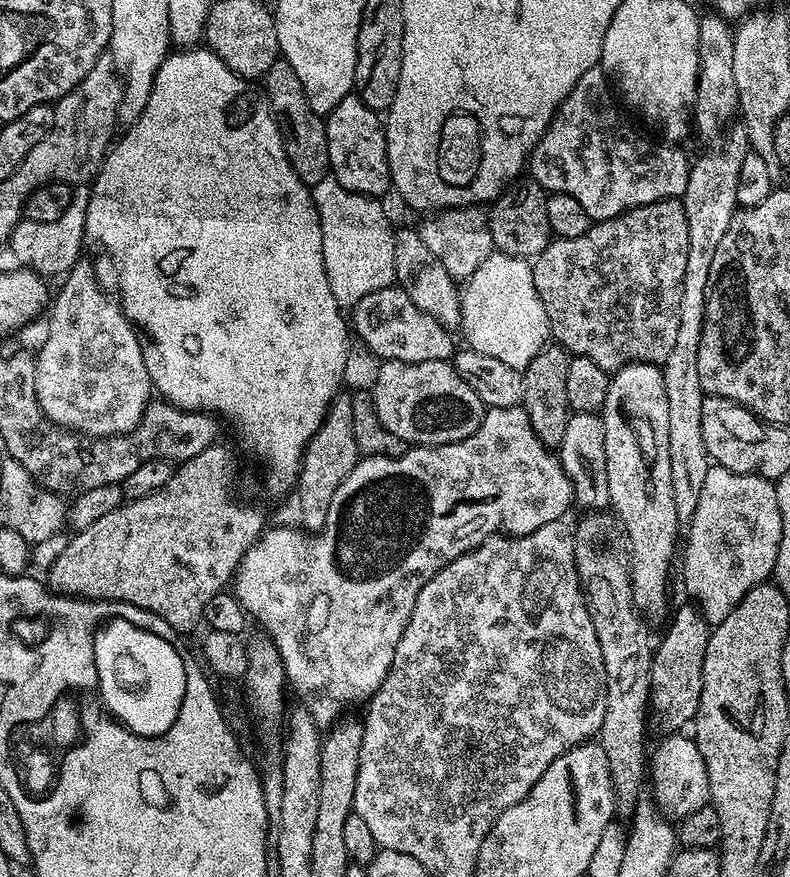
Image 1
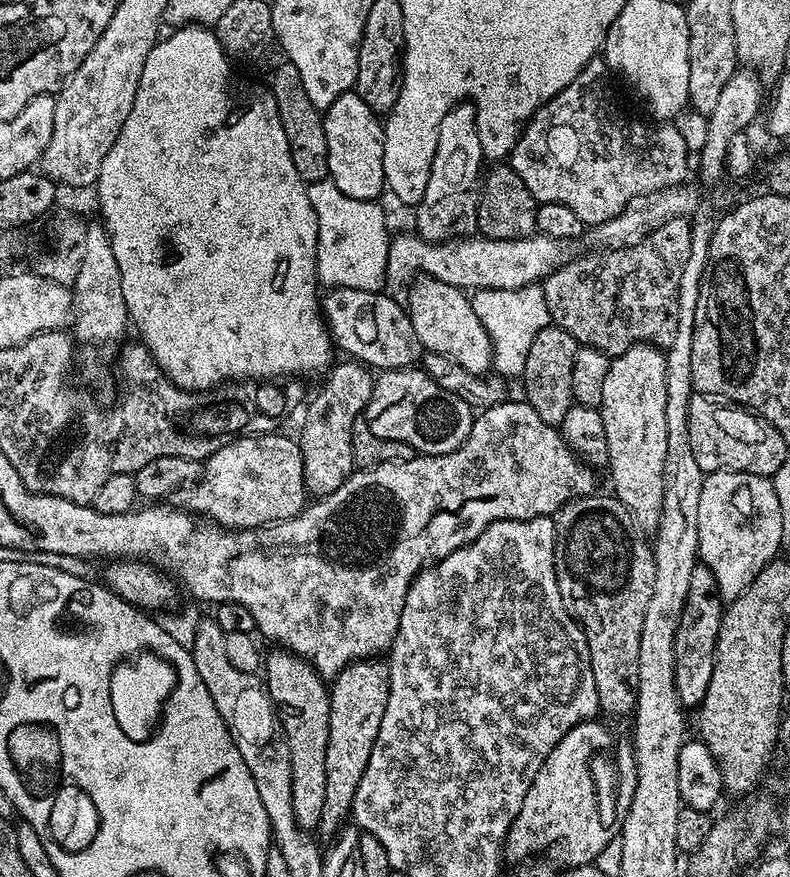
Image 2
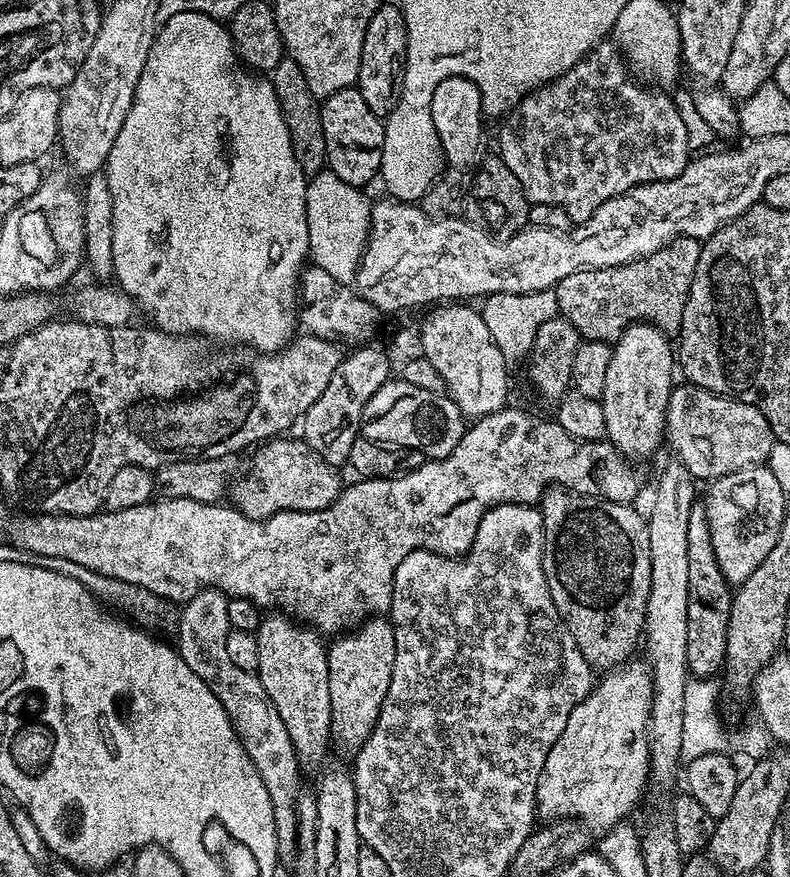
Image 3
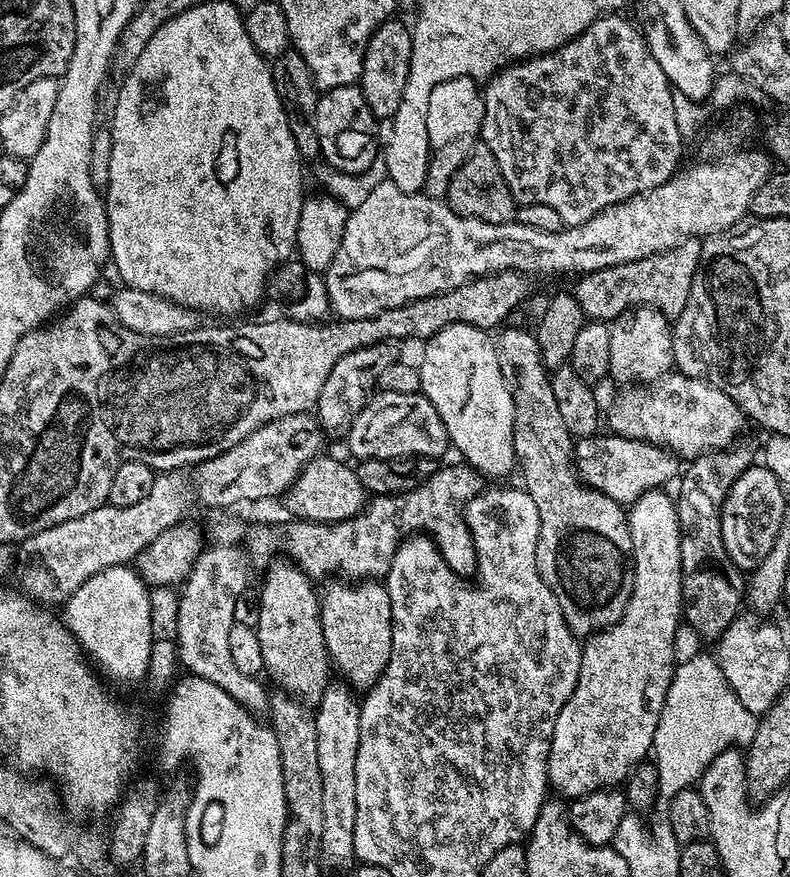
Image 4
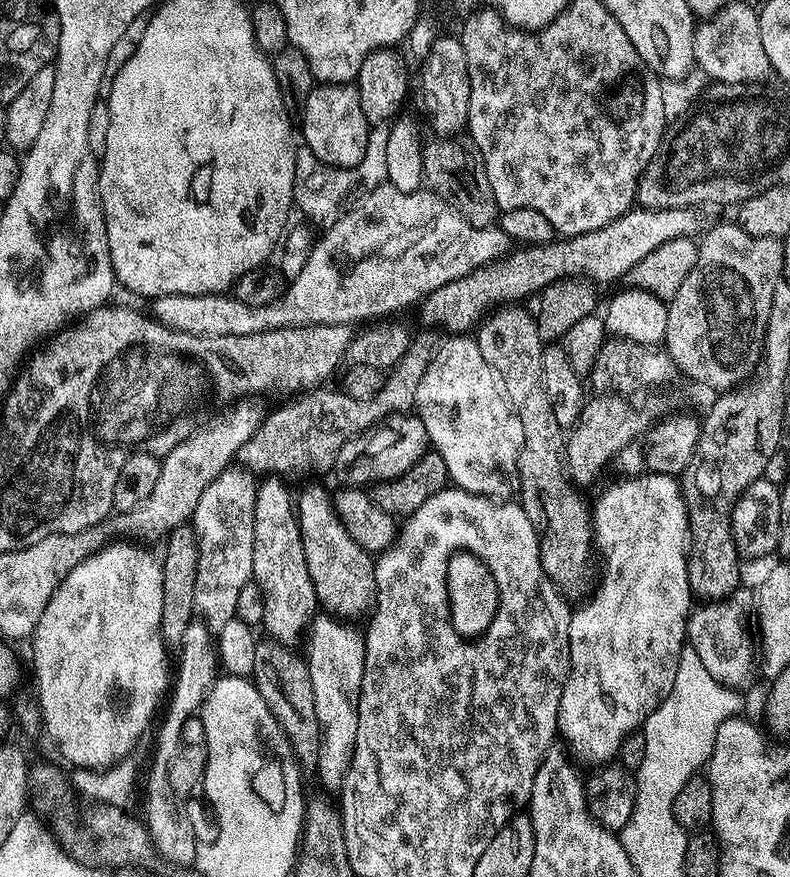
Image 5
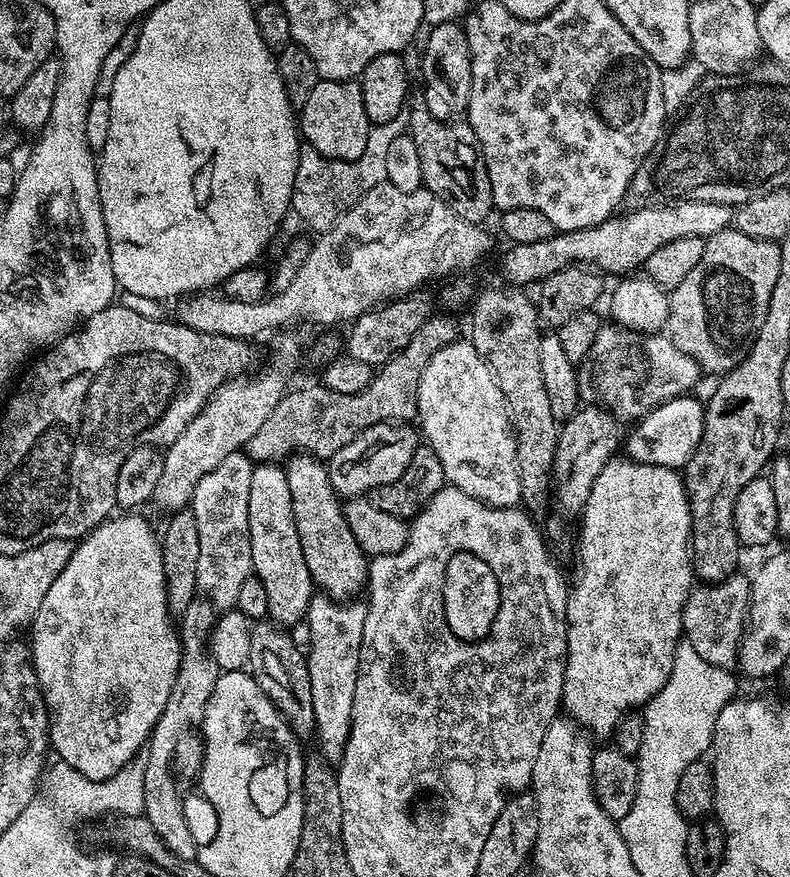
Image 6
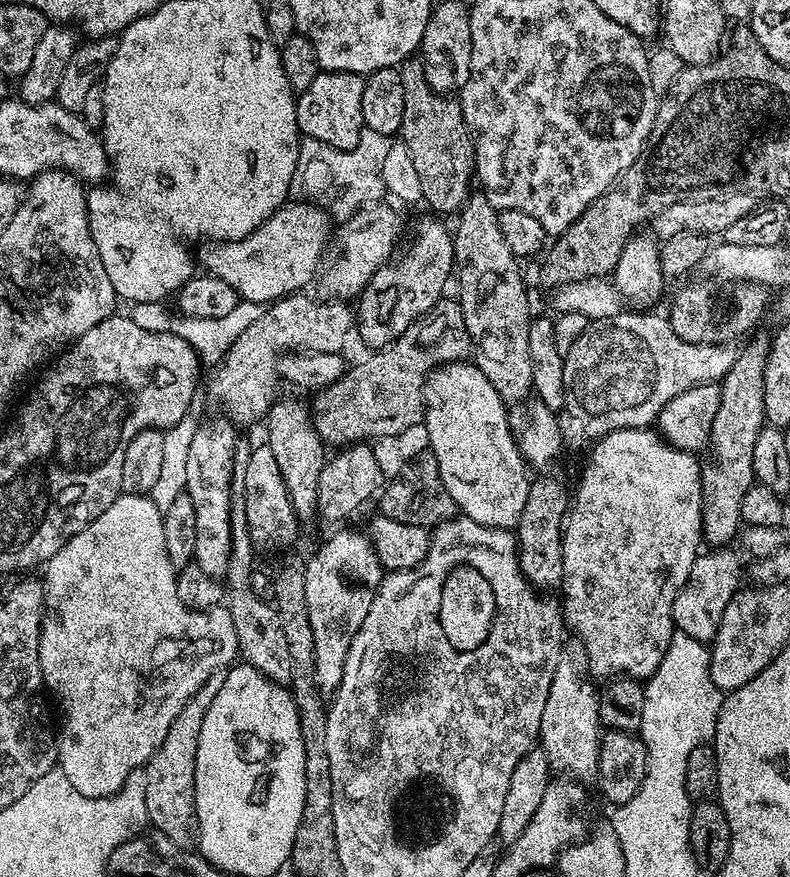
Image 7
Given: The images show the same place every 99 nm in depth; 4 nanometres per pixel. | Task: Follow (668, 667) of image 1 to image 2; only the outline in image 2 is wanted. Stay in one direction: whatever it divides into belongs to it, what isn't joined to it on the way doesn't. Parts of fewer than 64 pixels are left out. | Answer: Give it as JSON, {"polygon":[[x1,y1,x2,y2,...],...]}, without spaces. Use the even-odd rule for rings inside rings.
{"polygon":[[697,563,694,574,690,578,686,606,682,606,682,618,678,622,676,635,674,678,678,698,685,709,699,709,700,703,706,698,706,686,710,686,710,674,714,674,718,630,722,626,725,607,725,601,720,598,718,582,714,582,714,574,710,574,705,564]]}

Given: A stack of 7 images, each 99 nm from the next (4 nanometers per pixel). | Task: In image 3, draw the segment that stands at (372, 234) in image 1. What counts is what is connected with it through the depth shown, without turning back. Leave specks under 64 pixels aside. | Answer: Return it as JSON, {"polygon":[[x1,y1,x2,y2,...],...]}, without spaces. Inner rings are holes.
{"polygon":[[331,170,313,172,308,176,306,186,306,226,310,234,308,256,315,267,326,270,326,274,338,278,342,283,351,285,360,271,360,259,364,257,364,247,368,244,368,235,372,229,373,201,364,197,361,189,350,186,338,178]]}

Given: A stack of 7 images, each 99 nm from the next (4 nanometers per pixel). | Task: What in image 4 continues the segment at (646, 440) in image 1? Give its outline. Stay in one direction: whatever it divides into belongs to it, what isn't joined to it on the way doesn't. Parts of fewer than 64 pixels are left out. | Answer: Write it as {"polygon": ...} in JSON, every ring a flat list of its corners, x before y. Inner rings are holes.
{"polygon":[[631,308,610,324,610,376,620,386,636,386,639,380,655,382,673,371,672,324,653,308]]}

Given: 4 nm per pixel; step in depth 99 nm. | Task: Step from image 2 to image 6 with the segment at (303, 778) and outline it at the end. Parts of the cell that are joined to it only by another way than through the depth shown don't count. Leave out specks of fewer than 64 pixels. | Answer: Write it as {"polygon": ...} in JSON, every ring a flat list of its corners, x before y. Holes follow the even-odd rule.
{"polygon":[[260,462,250,474,250,554,255,576,262,578,263,592,270,597,269,617,277,625,289,626,305,619,308,603,314,595,310,570,302,558,302,542,298,542,298,526,294,526,294,506,290,506,290,486,283,467,276,462]]}

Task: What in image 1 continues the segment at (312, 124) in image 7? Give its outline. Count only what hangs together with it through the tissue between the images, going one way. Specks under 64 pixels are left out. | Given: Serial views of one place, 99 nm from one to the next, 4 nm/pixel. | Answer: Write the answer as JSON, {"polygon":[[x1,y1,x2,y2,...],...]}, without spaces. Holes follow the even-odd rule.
{"polygon":[[358,95,347,96,334,106,334,110,326,117,326,138,328,139,328,167,331,175,346,190,357,192,373,198,383,197,384,191,389,191,392,179,388,169,388,143,384,133,385,121]]}

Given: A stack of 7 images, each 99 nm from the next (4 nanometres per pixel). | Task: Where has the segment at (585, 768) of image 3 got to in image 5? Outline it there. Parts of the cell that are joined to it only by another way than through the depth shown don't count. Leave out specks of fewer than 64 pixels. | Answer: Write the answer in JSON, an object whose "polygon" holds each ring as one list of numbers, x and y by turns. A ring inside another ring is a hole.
{"polygon":[[640,474,637,480,620,480,612,484,600,497,594,500,594,536,597,541,605,540,612,544,608,552,608,569,604,572,604,581,596,593,591,593,592,600,588,600,580,609,570,615,568,627,568,677,562,690,562,702,558,706,559,739,566,745,567,751,577,761,591,766,603,766,615,761,620,754,620,747,630,732,637,731,648,719,649,714,659,706,666,694,670,694,670,686,674,686,674,674,678,674,678,662,682,650,686,647,688,635,688,617,694,608,694,597,688,581,688,511,684,505,684,493,681,485,671,476,658,476,655,474]]}

